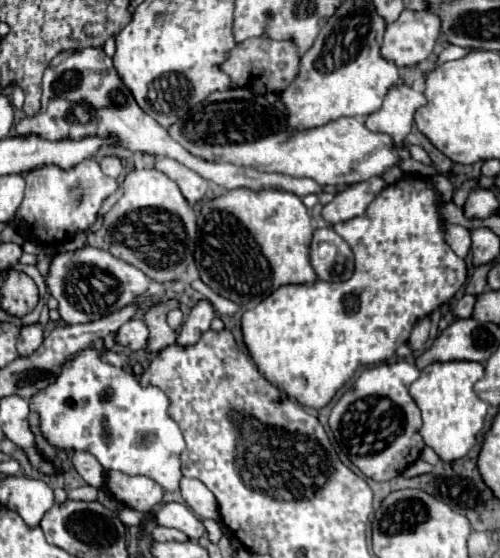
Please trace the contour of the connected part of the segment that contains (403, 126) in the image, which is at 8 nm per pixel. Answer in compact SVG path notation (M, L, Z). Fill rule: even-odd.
M406 84L390 88L386 92L382 108L370 116L366 116L366 128L372 132L382 132L388 134L397 145L397 152L401 158L411 158L404 138L410 134L412 124L414 124L414 112L416 108L424 106L426 98L422 92L412 90Z

